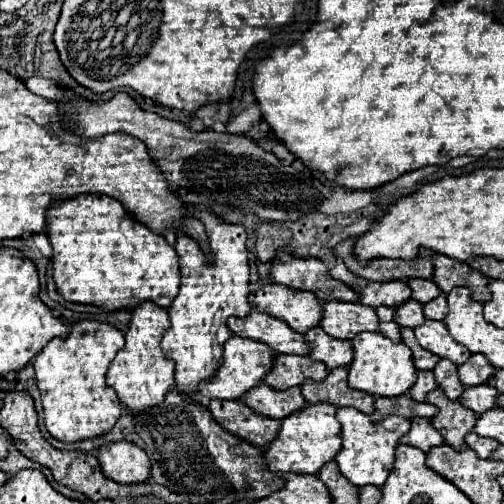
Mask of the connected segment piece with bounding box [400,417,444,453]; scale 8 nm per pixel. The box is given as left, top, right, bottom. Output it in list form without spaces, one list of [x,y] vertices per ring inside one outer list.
[[[418,417],[418,419],[412,419],[412,429],[410,429],[408,435],[404,435],[404,439],[400,439],[400,443],[418,447],[424,453],[428,453],[432,447],[442,445],[444,443],[444,437],[432,427],[430,419]]]

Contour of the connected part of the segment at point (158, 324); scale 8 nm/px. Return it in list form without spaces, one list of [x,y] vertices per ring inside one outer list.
[[[148,301],[138,305],[132,311],[132,321],[130,321],[130,327],[126,333],[126,345],[116,355],[116,359],[112,361],[112,365],[108,369],[108,375],[106,375],[108,387],[112,387],[116,391],[122,405],[126,405],[128,409],[132,409],[136,413],[162,403],[174,383],[174,363],[172,363],[172,359],[166,359],[166,355],[160,347],[160,341],[162,341],[164,333],[168,331],[168,327],[170,327],[170,319],[164,309],[160,309]]]

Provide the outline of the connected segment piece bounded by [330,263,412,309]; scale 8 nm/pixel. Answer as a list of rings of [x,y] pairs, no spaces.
[[[338,263],[334,269],[330,269],[330,275],[346,285],[350,285],[358,295],[360,295],[360,303],[370,305],[370,307],[398,307],[402,303],[406,303],[412,295],[410,287],[404,281],[388,281],[388,283],[370,283],[358,275],[352,275],[352,271],[344,265]]]

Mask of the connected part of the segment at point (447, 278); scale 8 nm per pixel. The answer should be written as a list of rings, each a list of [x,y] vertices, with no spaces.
[[[430,255],[434,263],[434,283],[444,291],[452,291],[454,287],[468,287],[472,291],[472,299],[486,303],[492,297],[488,289],[488,279],[480,275],[480,271],[472,269],[468,263],[460,263],[456,259],[450,259],[446,255]]]

